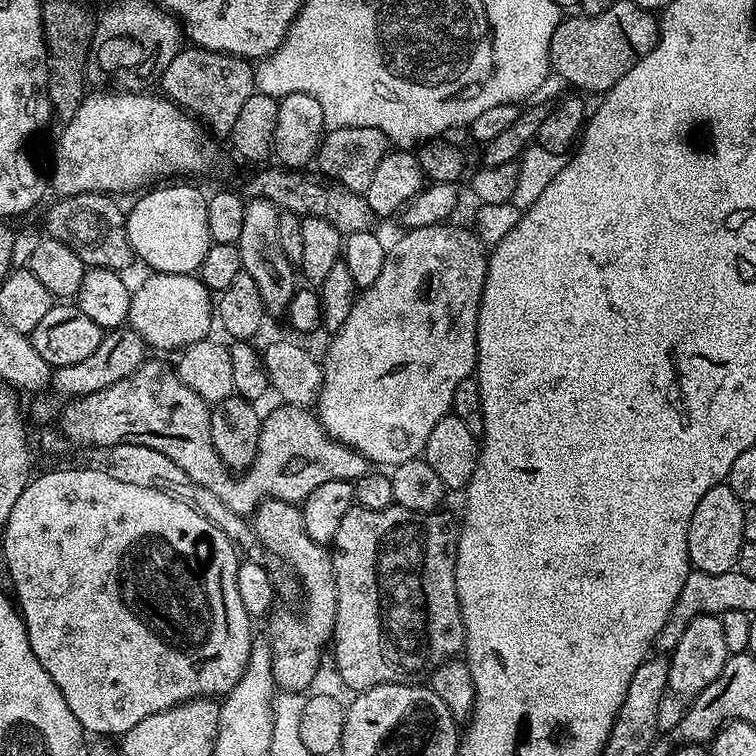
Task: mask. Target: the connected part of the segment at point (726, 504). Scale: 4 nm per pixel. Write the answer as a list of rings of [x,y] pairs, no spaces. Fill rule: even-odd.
[[[727,482],[715,484],[713,488],[706,490],[706,494],[702,494],[702,502],[694,506],[694,514],[688,527],[688,558],[695,571],[726,574],[736,568],[738,554],[746,543],[742,530],[745,507],[734,490],[730,490]]]

